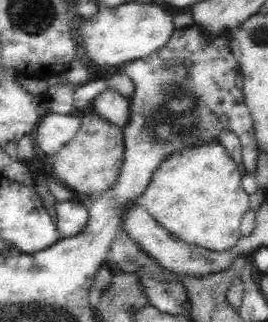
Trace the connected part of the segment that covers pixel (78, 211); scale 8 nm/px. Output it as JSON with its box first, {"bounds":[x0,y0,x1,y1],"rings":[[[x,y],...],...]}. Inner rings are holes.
{"bounds":[54,200,89,239],"rings":[[[75,200],[54,202],[54,219],[60,236],[70,239],[80,234],[89,219],[89,208]]]}

